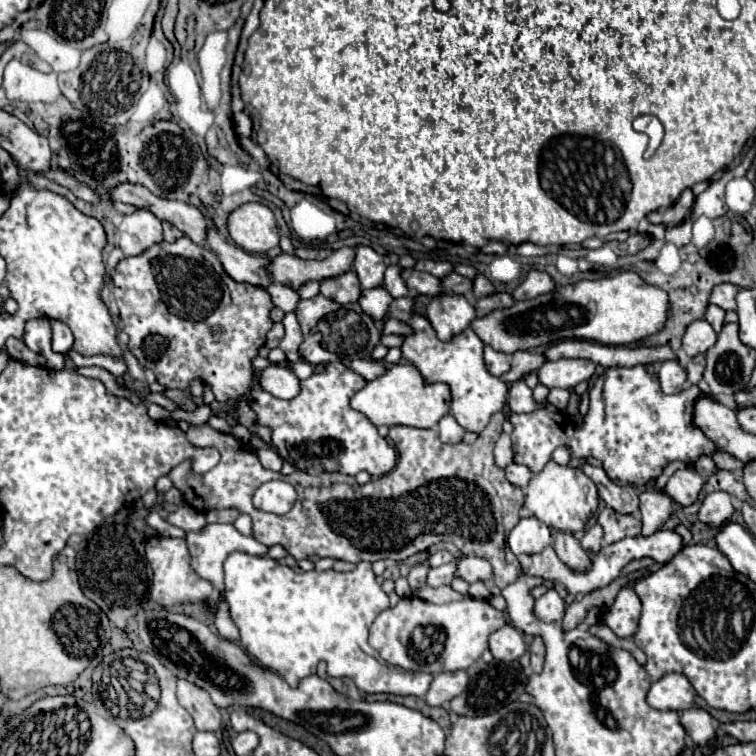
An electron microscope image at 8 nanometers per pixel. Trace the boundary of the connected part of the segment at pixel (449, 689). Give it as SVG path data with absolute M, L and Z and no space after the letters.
M466 670L458 672L446 672L446 674L436 674L434 682L430 684L430 690L426 694L426 702L430 706L444 706L458 694L462 694L468 686L470 674Z

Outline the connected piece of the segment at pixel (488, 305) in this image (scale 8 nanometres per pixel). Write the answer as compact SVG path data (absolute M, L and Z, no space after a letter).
M494 292L494 294L488 294L484 298L478 298L474 308L476 308L476 314L478 316L486 316L488 312L496 310L496 308L504 308L504 306L512 306L512 296L506 294L506 292Z

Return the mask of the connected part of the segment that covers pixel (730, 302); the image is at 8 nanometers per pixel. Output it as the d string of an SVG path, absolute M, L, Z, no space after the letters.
M718 284L710 294L710 304L716 304L724 310L736 310L736 302L734 302L736 292L738 292L738 286L734 284Z

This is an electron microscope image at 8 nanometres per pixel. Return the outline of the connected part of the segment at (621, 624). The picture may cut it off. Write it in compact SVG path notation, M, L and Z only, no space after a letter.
M626 586L618 592L614 604L604 614L604 624L608 624L616 636L630 638L638 628L638 616L640 616L640 598L636 596L634 588Z

